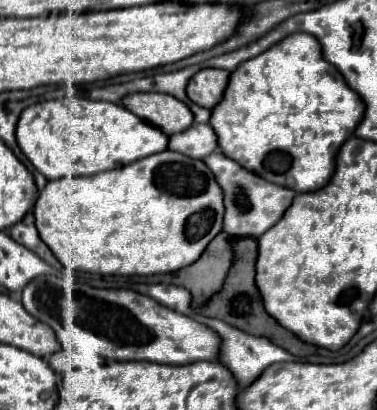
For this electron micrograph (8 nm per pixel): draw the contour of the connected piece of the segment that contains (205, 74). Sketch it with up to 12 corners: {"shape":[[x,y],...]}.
{"shape":[[201,69],[187,85],[187,97],[213,109],[223,97],[229,73]]}

